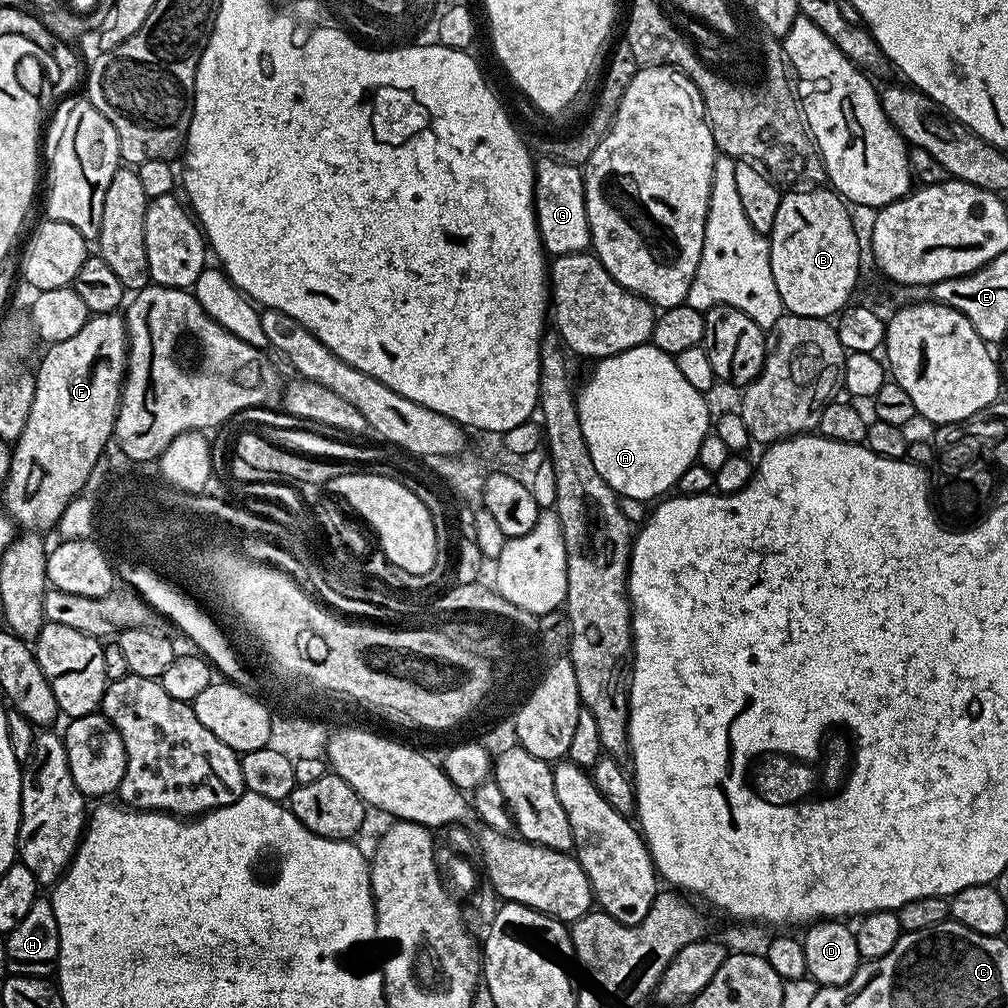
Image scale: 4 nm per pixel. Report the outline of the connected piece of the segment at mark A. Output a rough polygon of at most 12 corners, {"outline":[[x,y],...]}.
{"outline":[[651,342],[597,359],[576,401],[621,497],[676,488],[705,393]]}

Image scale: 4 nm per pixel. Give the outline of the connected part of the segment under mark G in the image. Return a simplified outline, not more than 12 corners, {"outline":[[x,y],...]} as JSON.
{"outline":[[535,161],[536,225],[549,257],[587,252],[584,173]]}

